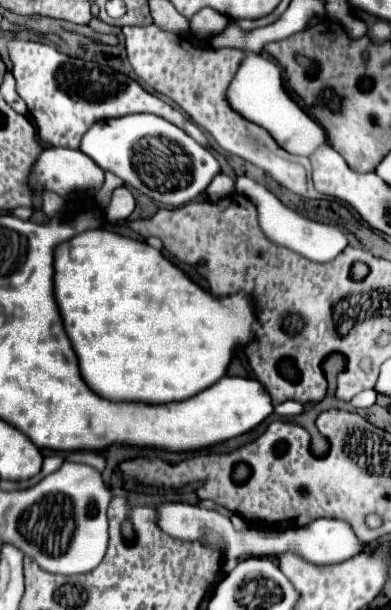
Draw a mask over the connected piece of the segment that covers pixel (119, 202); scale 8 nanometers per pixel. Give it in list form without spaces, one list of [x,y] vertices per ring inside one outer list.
[[[121,186],[113,192],[113,198],[109,202],[109,206],[105,208],[105,216],[109,222],[117,222],[117,220],[123,220],[123,218],[129,218],[129,214],[133,212],[135,208],[135,198],[133,194]]]

